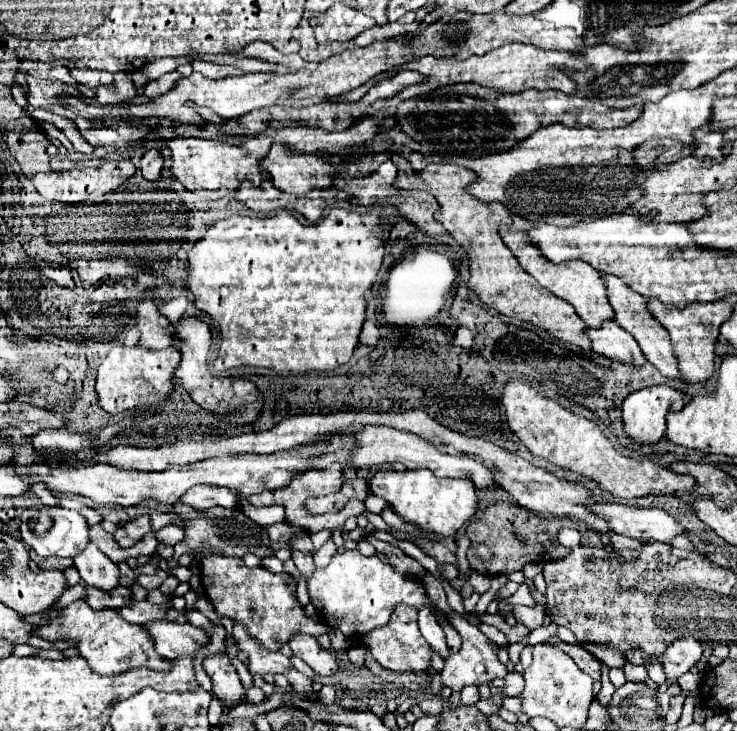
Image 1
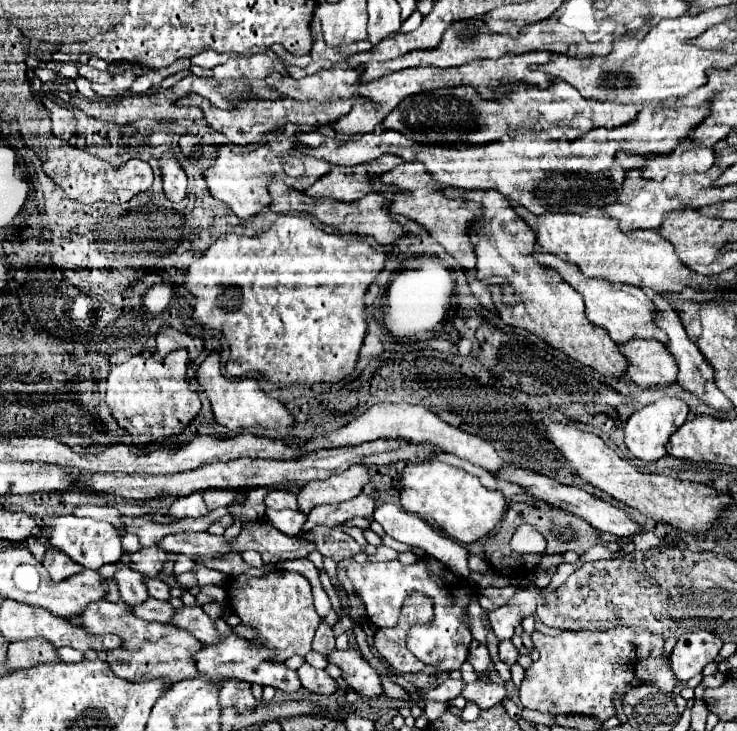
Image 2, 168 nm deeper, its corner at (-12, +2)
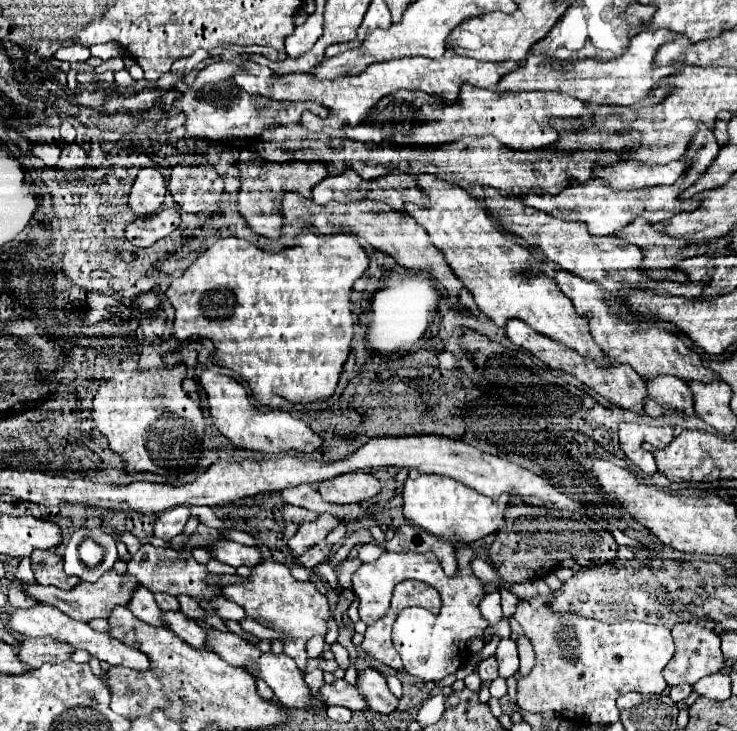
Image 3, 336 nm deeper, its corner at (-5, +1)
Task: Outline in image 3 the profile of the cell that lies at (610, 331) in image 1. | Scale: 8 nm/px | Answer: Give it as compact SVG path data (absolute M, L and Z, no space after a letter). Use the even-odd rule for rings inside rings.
M659 376L657 380L647 382L649 400L645 402L645 414L659 418L661 414L683 412L685 416L697 416L693 408L693 394L683 380L671 376Z

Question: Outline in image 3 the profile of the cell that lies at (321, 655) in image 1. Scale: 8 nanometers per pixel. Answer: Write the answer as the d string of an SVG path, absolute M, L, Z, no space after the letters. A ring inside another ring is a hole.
M365 670L359 680L357 680L361 694L367 696L367 702L371 706L371 710L379 712L379 714L391 714L397 710L399 698L391 694L387 680L381 672L377 670Z

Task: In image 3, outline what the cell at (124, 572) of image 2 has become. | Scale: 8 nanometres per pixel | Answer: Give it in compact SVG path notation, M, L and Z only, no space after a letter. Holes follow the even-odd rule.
M139 586L137 592L133 592L133 600L129 602L127 608L129 608L139 620L143 620L143 622L147 622L147 624L151 624L151 626L163 626L163 624L165 624L163 612L161 612L161 608L157 606L157 602L153 600L153 594L151 594L147 588L143 588L143 586Z

